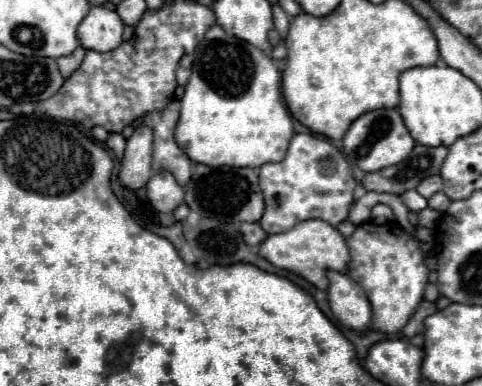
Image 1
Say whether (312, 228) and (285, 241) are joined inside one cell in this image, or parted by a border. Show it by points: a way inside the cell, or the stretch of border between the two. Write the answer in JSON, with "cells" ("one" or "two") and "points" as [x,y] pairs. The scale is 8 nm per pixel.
{"cells":"one","points":[[301,236]]}

